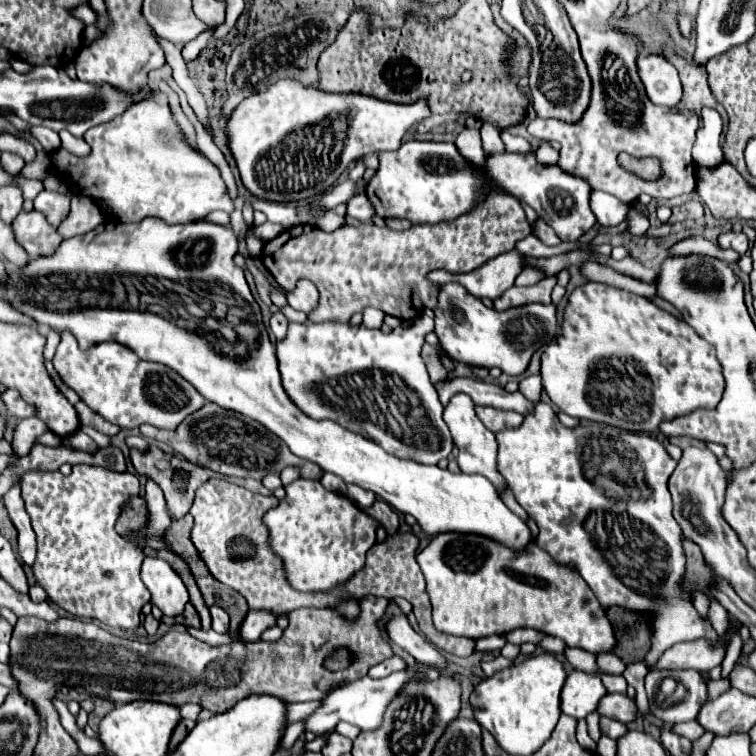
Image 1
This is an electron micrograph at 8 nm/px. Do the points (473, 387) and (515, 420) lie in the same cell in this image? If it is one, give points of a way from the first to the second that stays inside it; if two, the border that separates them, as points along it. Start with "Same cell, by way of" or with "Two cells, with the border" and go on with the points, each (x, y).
Two cells, with the border (475, 405), (495, 407), (496, 409), (501, 409), (505, 412), (516, 412), (524, 416)

